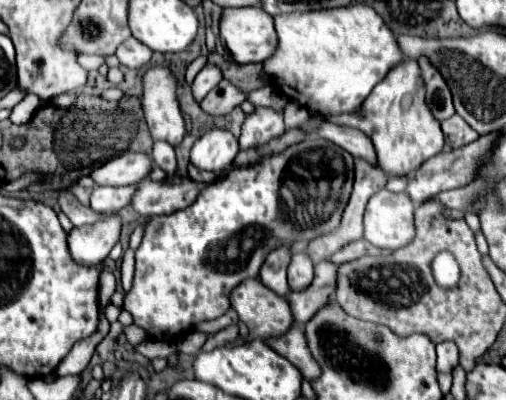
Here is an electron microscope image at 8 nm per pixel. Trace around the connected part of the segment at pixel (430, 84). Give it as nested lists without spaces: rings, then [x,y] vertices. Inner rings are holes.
[[[420,57],[420,67],[422,67],[422,77],[426,83],[426,101],[432,105],[432,113],[436,115],[438,121],[444,121],[448,117],[452,117],[454,105],[452,105],[452,93],[444,81],[444,77],[440,77],[438,69],[432,69],[432,65],[428,65],[428,61],[424,61],[424,57]]]

